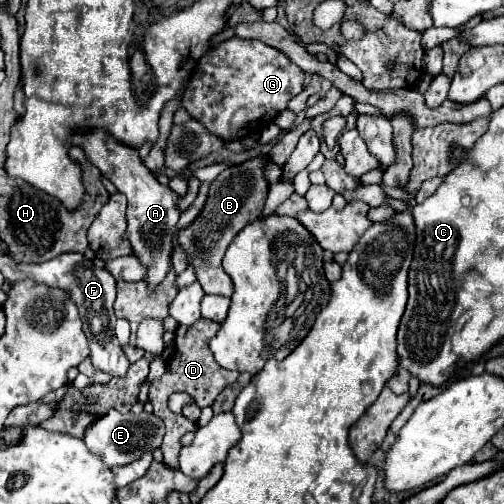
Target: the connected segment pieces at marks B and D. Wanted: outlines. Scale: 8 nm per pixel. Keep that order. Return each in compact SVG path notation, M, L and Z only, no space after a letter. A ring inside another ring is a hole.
M255 156L243 164L235 164L225 168L209 188L209 198L201 210L201 214L183 230L179 230L177 242L187 254L189 266L197 274L197 282L203 286L205 294L221 294L231 296L233 284L229 276L221 268L221 258L235 238L237 232L241 232L243 226L257 220L263 212L267 194L269 194L269 182L265 180L263 168L265 168L267 156Z
M199 318L195 324L191 324L189 328L177 328L175 332L175 356L169 360L169 366L167 366L167 372L155 380L151 384L151 392L149 392L149 400L153 404L153 412L157 416L163 418L165 422L165 438L163 438L163 456L165 456L165 466L171 468L171 470L179 470L179 450L181 450L181 436L187 432L187 430L195 430L195 428L185 428L185 418L181 414L173 414L169 408L167 408L167 398L173 394L173 392L187 392L195 398L197 406L211 406L215 402L215 398L229 386L237 380L239 372L231 372L231 370L225 370L221 368L211 350L209 350L209 344L207 340L211 336L215 336L215 332L219 330L219 324L213 322L213 320L205 320L205 318Z

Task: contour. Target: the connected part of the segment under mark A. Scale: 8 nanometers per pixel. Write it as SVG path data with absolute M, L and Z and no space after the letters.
M89 132L87 136L75 136L73 144L81 146L87 154L87 158L103 172L107 180L111 180L119 192L123 192L129 200L127 206L127 238L131 242L133 254L137 254L139 262L147 266L145 282L149 292L155 292L157 286L163 282L163 278L169 274L173 268L171 264L171 254L173 254L173 234L179 222L179 200L175 192L161 184L155 174L141 164L137 150L131 150L117 140L113 140L107 132Z

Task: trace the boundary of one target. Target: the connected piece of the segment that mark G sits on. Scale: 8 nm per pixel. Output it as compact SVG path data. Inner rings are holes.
M233 36L199 60L181 104L191 118L201 120L211 134L231 142L259 134L259 128L273 122L275 116L287 108L287 102L303 92L303 82L305 72L283 52L261 40Z

